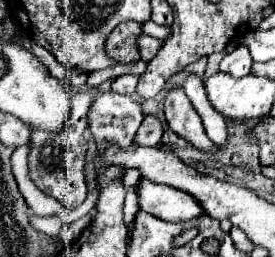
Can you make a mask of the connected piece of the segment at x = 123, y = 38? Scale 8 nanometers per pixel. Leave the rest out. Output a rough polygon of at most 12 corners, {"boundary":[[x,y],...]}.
{"boundary":[[121,22],[105,40],[119,64],[139,62],[141,24]]}

